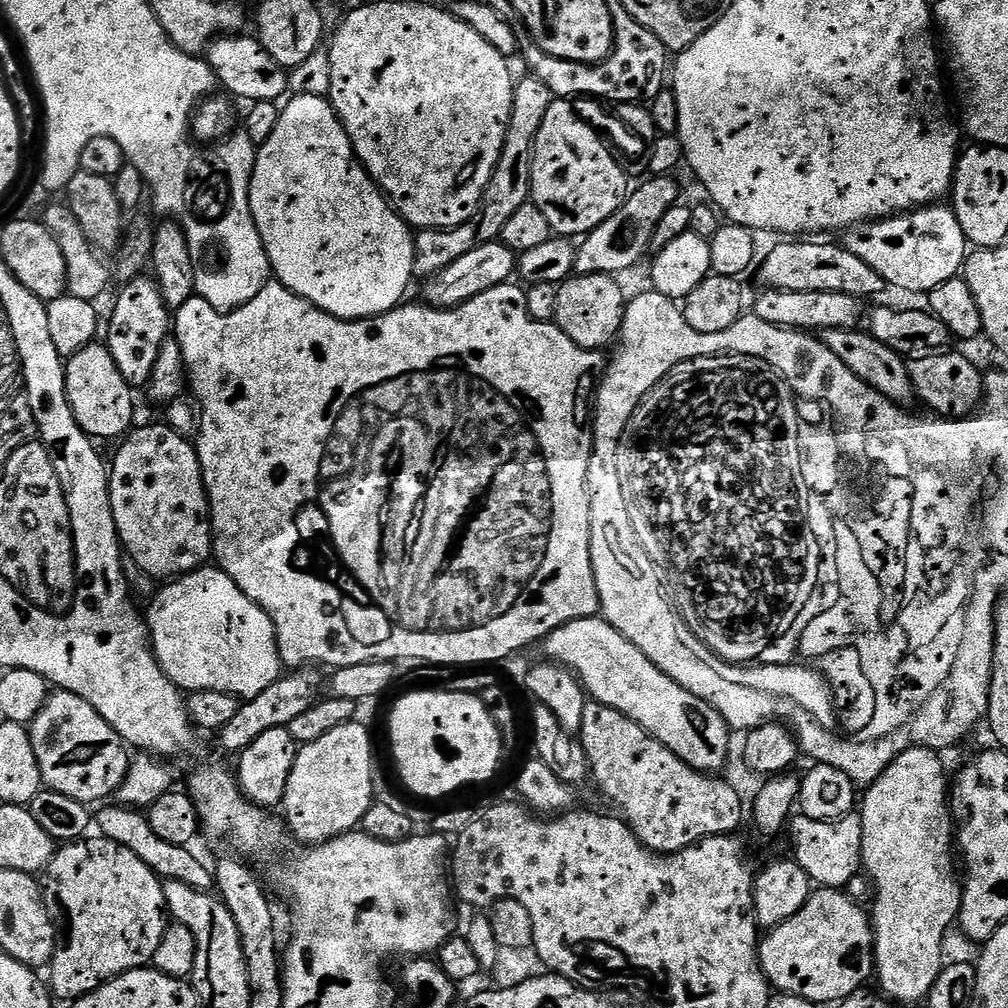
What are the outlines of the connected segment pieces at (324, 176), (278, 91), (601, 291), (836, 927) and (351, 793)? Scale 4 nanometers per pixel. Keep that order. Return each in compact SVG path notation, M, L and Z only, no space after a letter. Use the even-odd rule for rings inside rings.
M306 94L292 96L288 105L280 108L278 126L274 126L274 134L266 138L264 144L259 145L256 154L256 165L252 171L250 182L250 210L254 222L258 226L258 234L262 238L262 246L268 255L268 267L271 275L282 286L286 286L294 294L304 300L309 300L315 308L336 316L340 320L366 320L369 316L380 316L397 307L405 299L408 292L408 283L414 280L412 267L414 266L414 232L410 225L402 219L388 202L388 197L380 191L379 186L369 176L364 165L354 158L352 143L346 134L344 124L332 109L331 99Z
M220 34L206 48L206 63L216 75L219 87L225 93L233 92L247 102L257 100L279 101L280 95L288 92L288 72L260 45L255 35ZM208 54L208 56L207 56Z
M576 274L557 287L556 293L558 294L558 306L556 307L554 323L556 327L563 330L566 334L566 338L573 340L573 342L580 348L604 350L607 349L606 346L608 343L611 345L613 341L619 337L620 324L624 320L626 295L624 296L623 290L612 280L615 279L608 274L601 274L598 276L581 276Z
M817 887L809 896L806 906L794 914L777 928L771 929L768 936L759 941L758 963L763 970L769 985L777 993L789 992L798 998L811 1000L813 1005L835 1005L845 1000L850 994L861 991L865 987L864 979L874 972L874 957L872 954L872 921L869 913L864 912L859 903L851 899L847 892L839 888Z
M360 722L343 724L330 734L322 734L318 742L303 745L294 758L290 778L286 782L286 794L282 805L286 828L301 845L324 844L336 836L360 828L366 810L370 810L374 793L372 793L372 736L360 725Z

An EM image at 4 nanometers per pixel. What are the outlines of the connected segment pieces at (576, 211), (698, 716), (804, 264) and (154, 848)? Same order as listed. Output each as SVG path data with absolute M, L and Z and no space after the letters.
M553 99L546 110L542 124L532 146L532 195L531 203L546 214L546 222L550 222L553 233L560 238L583 238L593 232L610 214L614 214L621 206L630 191L630 183L624 177L618 161L612 157L613 149L602 141L601 133L583 120L575 112L567 99Z
M587 616L584 620L572 620L561 628L555 628L549 636L544 637L543 648L549 661L559 664L561 668L567 668L578 677L584 685L585 693L595 703L605 704L626 714L630 722L642 726L646 734L662 742L666 750L678 754L678 758L682 758L682 762L686 762L694 770L716 774L727 762L730 729L722 714L706 702L702 702L702 698L690 694L690 690L678 686L678 682L674 682L666 674L662 674L662 670L658 670L658 666L654 666L654 662L650 662L650 658L646 658L646 654L642 654L642 650L638 650L634 642L618 634L618 630L614 630L614 626L610 626L603 618Z
M780 242L768 252L760 276L768 288L779 288L781 292L833 292L857 298L876 296L886 288L882 274L874 266L866 266L858 254L850 254L839 243L808 244L812 242Z
M123 806L111 807L101 807L99 809L101 812L97 811L94 816L95 827L100 827L99 835L103 839L110 842L118 842L118 846L126 846L126 850L138 854L138 858L142 858L142 862L146 862L146 866L150 866L150 870L155 872L161 881L173 880L174 882L182 882L186 886L201 890L208 890L213 887L214 876L210 871L209 865L207 868L191 852L193 850L191 847L183 844L171 844L170 842L165 842L162 838L158 838L158 834L154 834L147 815L143 811Z

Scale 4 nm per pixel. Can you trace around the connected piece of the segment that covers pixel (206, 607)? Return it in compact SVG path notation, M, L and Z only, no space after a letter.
M205 566L165 583L146 612L152 652L160 669L185 693L218 690L241 701L253 700L282 675L274 622L220 567Z

